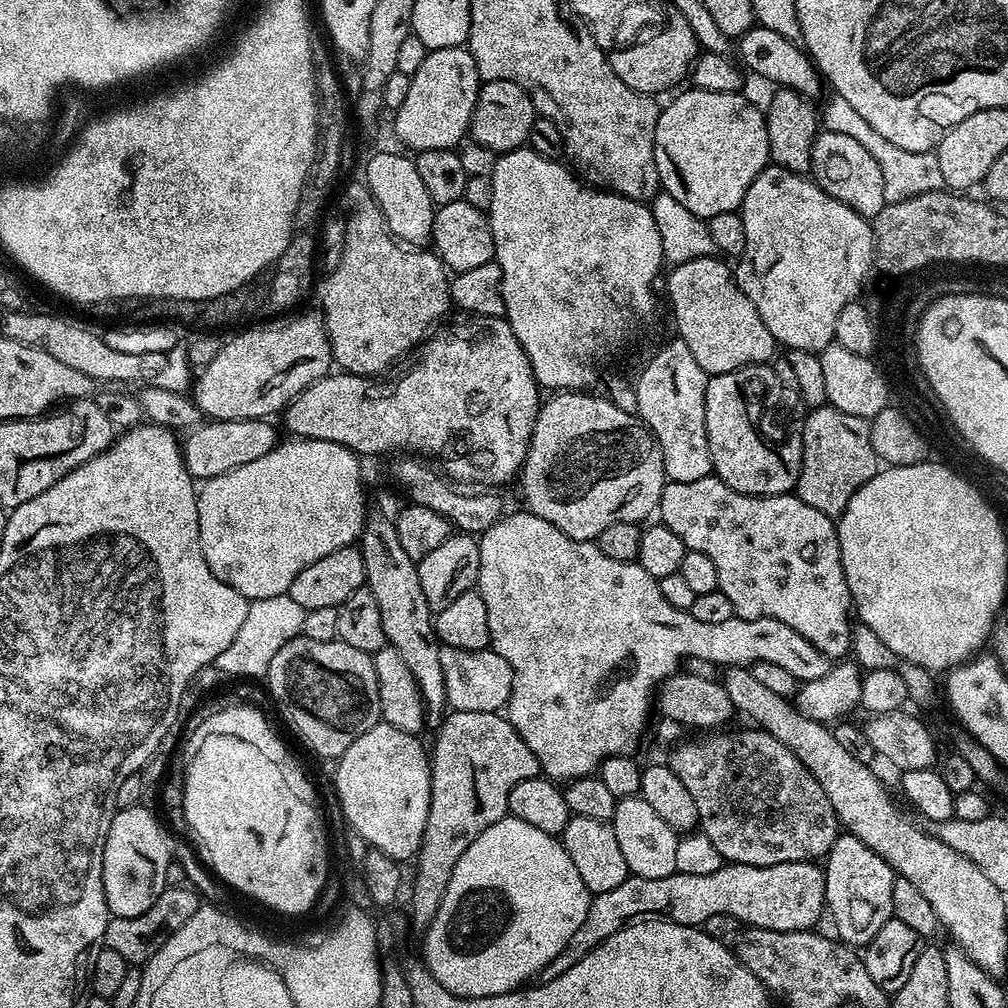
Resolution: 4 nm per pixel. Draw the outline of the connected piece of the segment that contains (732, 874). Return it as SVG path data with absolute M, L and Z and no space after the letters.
M799 860L798 862L782 862L774 866L746 866L745 864L725 863L718 866L710 874L686 874L678 871L671 872L666 878L642 878L629 874L622 882L622 886L614 886L614 890L597 892L589 899L586 910L586 922L574 930L570 942L562 946L558 958L554 958L538 973L539 983L545 984L558 974L566 974L570 966L575 966L586 958L606 938L610 938L618 930L622 930L625 924L637 920L655 918L669 920L675 924L685 924L691 928L704 926L707 920L712 920L716 915L733 916L741 920L744 926L765 928L766 930L778 930L779 932L806 932L817 927L816 923L826 912L824 902L824 870L819 863L811 860Z

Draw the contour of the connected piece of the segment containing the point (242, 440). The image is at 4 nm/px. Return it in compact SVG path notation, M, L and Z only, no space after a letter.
M265 418L262 420L208 420L207 422L201 423L199 428L193 428L187 433L188 437L183 437L182 440L182 451L184 454L184 468L192 476L193 481L203 482L214 478L218 474L226 474L226 470L234 470L238 466L246 466L246 462L254 462L254 458L262 458L262 454L270 454L270 450L276 447L278 443L278 437L276 437L276 428L272 425L271 419Z

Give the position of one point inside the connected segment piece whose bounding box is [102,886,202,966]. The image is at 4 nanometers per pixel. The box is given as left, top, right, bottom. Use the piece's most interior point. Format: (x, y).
(137, 939)

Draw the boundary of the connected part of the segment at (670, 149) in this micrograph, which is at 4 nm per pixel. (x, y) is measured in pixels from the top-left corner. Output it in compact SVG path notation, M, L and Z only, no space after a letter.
M695 86L689 87L689 89L689 92L677 91L675 95L671 97L673 100L670 101L668 105L665 103L663 107L661 107L658 126L654 130L654 162L658 166L660 187L666 195L676 199L677 202L682 202L682 206L686 206L686 210L690 210L690 214L694 214L700 217L701 220L707 222L714 214L726 214L727 212L737 211L742 201L746 198L746 190L750 190L750 182L754 182L754 178L758 178L758 174L762 169L769 167L768 135L766 134L764 112L761 111L761 109L756 109L755 106L744 97L744 94L740 92L702 90Z

